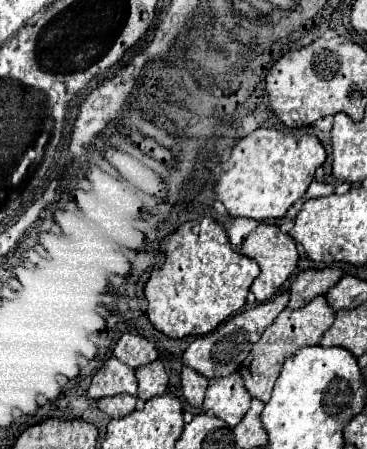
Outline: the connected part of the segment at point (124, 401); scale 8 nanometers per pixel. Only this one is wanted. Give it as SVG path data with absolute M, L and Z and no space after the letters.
M117 394L117 396L107 396L107 398L101 398L97 400L97 406L101 412L109 414L109 416L127 416L135 410L137 406L137 398L135 396L129 396L129 394Z

